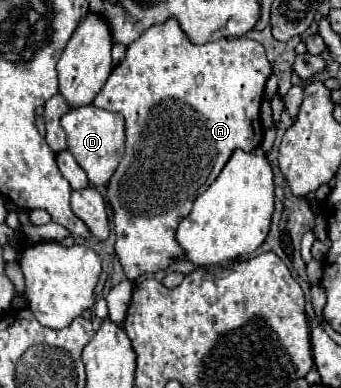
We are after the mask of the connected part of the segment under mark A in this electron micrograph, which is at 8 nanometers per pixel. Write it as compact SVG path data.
M167 19L161 25L149 27L127 47L125 61L111 71L93 105L117 111L125 117L125 155L109 181L107 199L113 207L117 235L115 253L129 281L135 281L143 273L163 271L185 257L175 239L175 231L189 215L197 195L217 179L235 149L253 151L263 141L265 131L259 109L269 75L271 63L267 61L261 43L245 37L223 37L205 45L195 45L189 41L177 19Z

